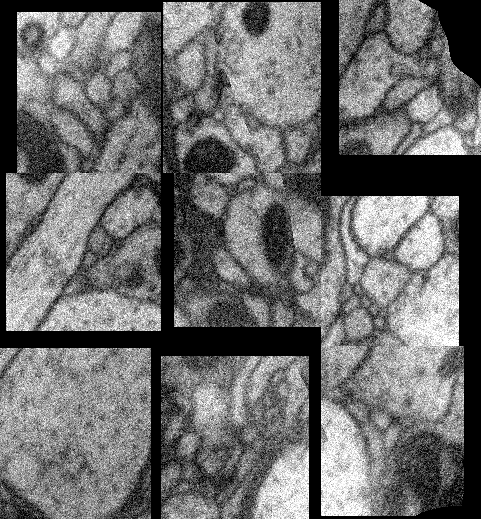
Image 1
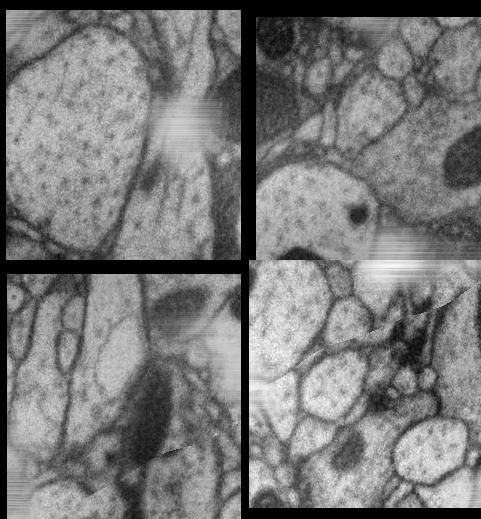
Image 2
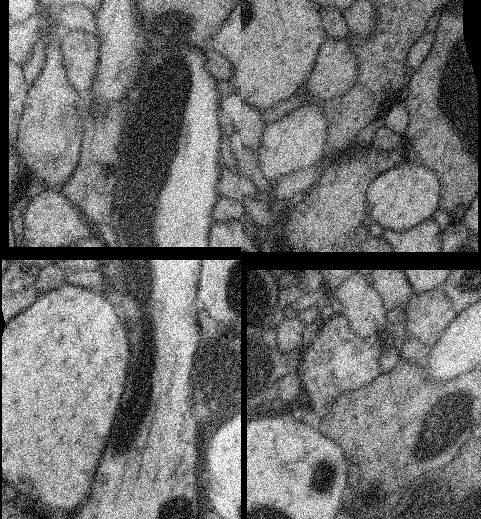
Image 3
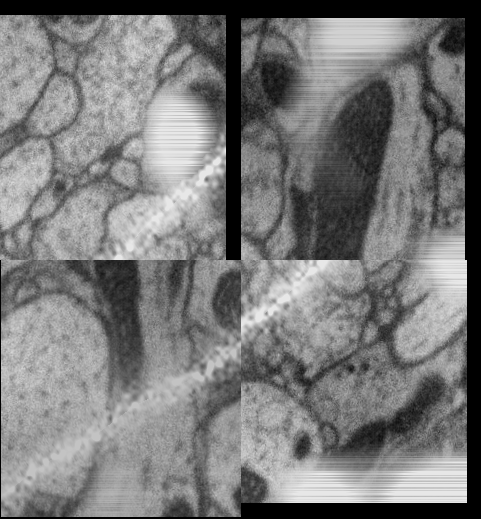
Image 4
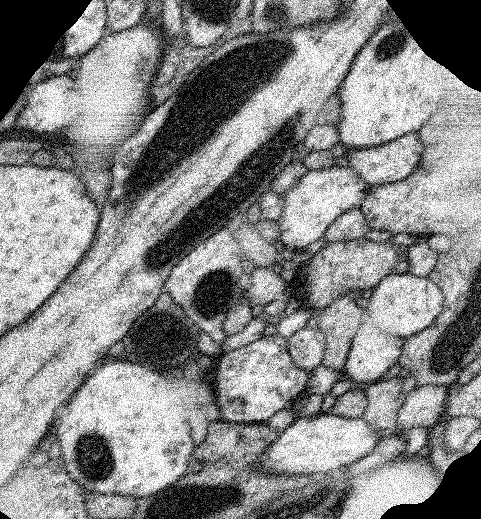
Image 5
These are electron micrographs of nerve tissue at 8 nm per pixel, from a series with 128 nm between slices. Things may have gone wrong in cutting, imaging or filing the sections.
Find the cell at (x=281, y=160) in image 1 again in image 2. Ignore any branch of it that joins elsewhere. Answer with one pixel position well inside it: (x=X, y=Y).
(x=277, y=392)

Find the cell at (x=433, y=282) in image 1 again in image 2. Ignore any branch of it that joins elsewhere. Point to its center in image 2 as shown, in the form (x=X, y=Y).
(x=455, y=62)

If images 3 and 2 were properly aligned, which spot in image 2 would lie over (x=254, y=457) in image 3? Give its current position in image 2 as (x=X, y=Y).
(x=276, y=198)

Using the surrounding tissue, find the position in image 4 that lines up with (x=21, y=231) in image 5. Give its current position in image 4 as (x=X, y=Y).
(x=38, y=370)

